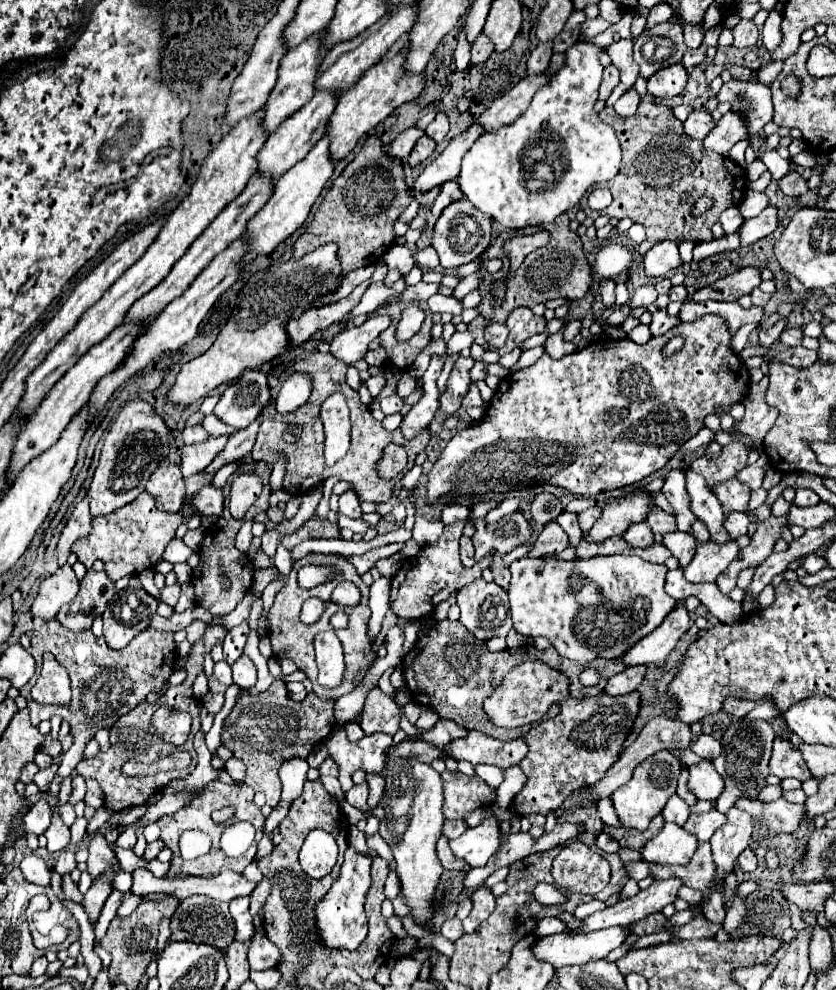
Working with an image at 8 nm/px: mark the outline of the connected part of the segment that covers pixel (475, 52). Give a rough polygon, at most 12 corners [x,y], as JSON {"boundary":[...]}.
{"boundary":[[481,33],[471,47],[471,63],[485,63],[493,53],[491,39]]}

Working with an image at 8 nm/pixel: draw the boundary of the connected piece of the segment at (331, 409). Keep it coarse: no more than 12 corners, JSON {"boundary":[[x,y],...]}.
{"boundary":[[341,393],[325,399],[325,459],[331,467],[349,451],[351,423]]}

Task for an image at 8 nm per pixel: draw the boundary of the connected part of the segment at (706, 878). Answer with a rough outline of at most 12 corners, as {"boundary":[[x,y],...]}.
{"boundary":[[710,842],[699,845],[691,863],[649,863],[653,879],[679,877],[705,891],[715,879]]}

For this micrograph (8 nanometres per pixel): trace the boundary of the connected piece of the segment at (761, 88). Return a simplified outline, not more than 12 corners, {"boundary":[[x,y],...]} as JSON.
{"boundary":[[759,81],[723,83],[753,137],[773,117],[771,89]]}

